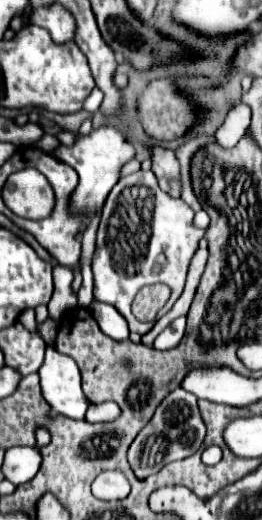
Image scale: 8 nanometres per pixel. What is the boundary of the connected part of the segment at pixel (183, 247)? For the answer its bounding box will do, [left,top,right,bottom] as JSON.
[92,171,204,335]

